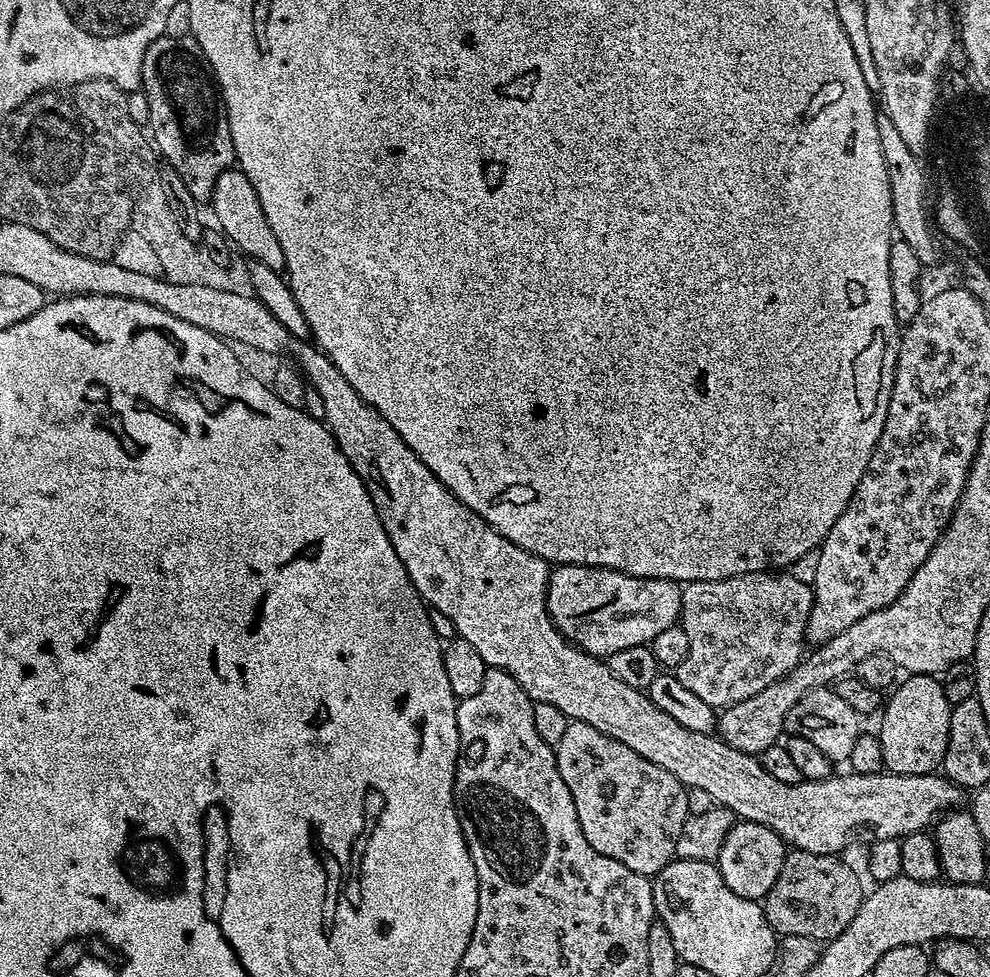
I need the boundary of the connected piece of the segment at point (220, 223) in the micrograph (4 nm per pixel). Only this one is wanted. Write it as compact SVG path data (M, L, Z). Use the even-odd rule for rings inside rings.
M233 166L218 174L218 182L214 182L210 207L216 215L215 227L224 233L228 243L237 253L243 254L249 261L270 266L270 270L284 272L282 246L278 242L278 237L274 235L270 222L266 222L262 202L258 202L258 194L254 194L250 178L246 178L246 174L241 172L239 167Z

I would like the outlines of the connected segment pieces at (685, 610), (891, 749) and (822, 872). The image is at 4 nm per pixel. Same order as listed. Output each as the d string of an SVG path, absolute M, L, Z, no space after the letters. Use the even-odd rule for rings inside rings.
M788 570L751 572L734 578L710 582L690 582L681 587L680 625L690 638L690 654L674 670L686 690L692 691L714 709L723 710L746 698L754 698L758 690L766 690L770 682L778 682L806 655L808 619L812 613L812 586L807 579L799 580Z
M908 674L903 679L891 689L892 697L889 700L887 697L879 717L881 720L878 735L884 768L888 772L907 776L926 776L935 773L943 765L946 742L950 738L950 714L953 705L946 698L936 676Z
M789 851L782 862L782 870L764 895L762 907L766 922L777 937L801 936L817 942L838 938L854 914L858 914L864 901L866 889L860 884L857 874L846 866L839 855L823 856L809 852Z

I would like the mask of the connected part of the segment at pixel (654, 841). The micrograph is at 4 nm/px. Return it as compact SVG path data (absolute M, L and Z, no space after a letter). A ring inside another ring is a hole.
M571 721L562 742L554 745L558 774L574 798L578 822L586 842L622 862L634 874L653 877L676 856L678 834L688 820L688 789L670 770L662 770L654 762L646 762L642 754L634 754L630 746L594 730L586 722Z

